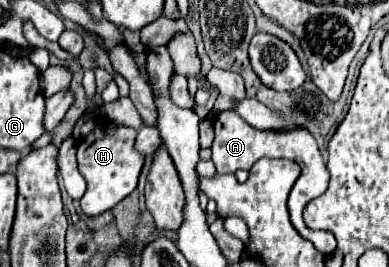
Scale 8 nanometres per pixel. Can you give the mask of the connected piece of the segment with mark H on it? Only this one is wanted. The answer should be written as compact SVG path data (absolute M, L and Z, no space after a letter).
M103 119L95 121L93 131L77 141L77 167L87 181L87 191L81 197L81 209L85 215L99 215L103 211L109 211L137 187L137 179L143 167L143 155L133 147L135 133L137 131L131 127Z

